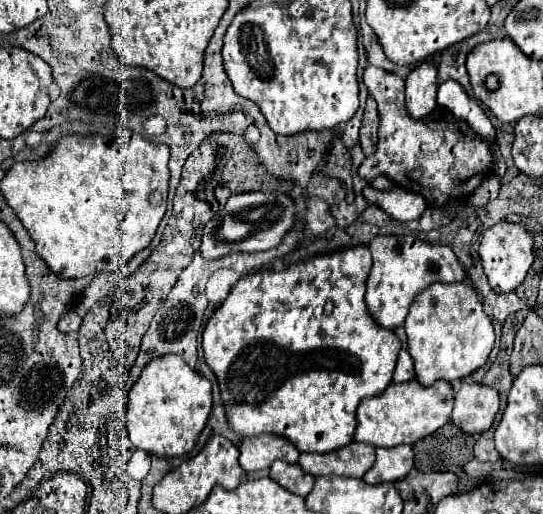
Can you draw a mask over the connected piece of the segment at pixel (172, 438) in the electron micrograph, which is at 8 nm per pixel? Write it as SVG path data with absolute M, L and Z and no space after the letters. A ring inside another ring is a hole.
M163 355L147 363L129 393L129 437L137 449L159 457L189 453L213 407L211 381L193 371L179 355Z

